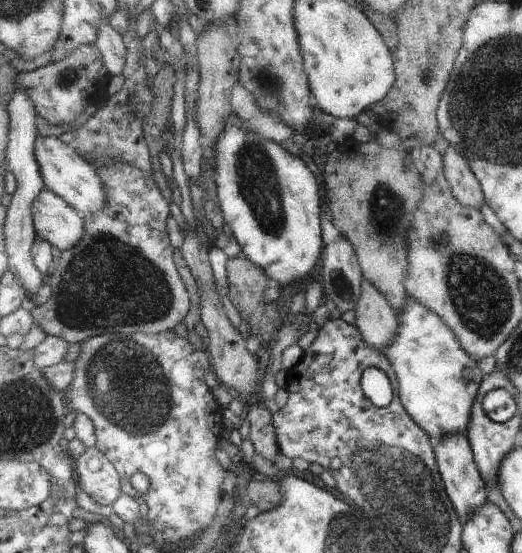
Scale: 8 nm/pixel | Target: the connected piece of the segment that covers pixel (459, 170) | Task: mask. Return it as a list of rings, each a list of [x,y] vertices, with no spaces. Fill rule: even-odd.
[[[451,144],[447,147],[443,160],[445,176],[449,179],[454,195],[462,201],[462,205],[470,205],[479,210],[486,203],[486,196],[470,163]]]

